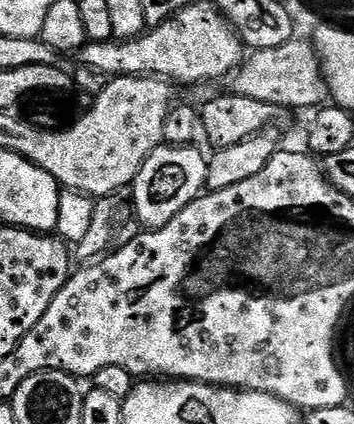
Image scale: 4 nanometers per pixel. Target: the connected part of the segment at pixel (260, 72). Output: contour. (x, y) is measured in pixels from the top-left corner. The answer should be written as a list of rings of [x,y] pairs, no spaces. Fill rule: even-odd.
[[[292,40],[277,48],[254,51],[233,75],[234,93],[265,104],[277,105],[288,112],[319,108],[328,101],[327,79],[323,77],[323,66],[315,55],[310,41]]]

